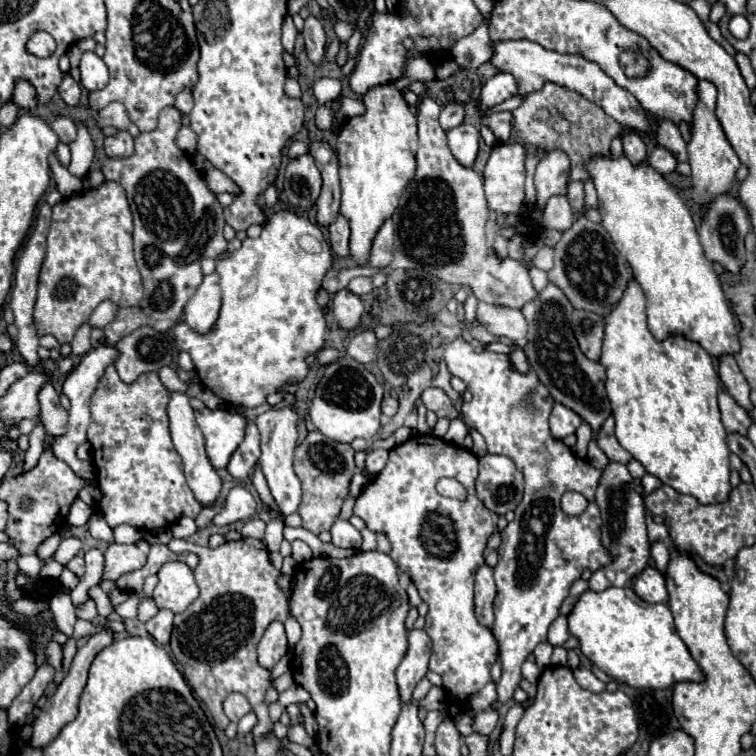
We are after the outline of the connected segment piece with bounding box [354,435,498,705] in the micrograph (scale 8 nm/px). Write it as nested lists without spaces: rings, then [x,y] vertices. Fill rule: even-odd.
[[[414,435],[408,441],[390,449],[386,467],[366,485],[354,503],[354,515],[358,515],[368,529],[374,533],[384,533],[390,539],[390,557],[396,561],[398,569],[410,577],[416,585],[422,601],[428,605],[424,631],[432,641],[430,671],[436,671],[448,693],[448,699],[462,705],[464,699],[480,691],[492,681],[490,667],[496,661],[498,645],[490,629],[480,627],[474,617],[474,575],[478,567],[484,565],[486,541],[498,531],[498,515],[488,511],[474,491],[474,481],[478,475],[478,457],[464,447],[450,445],[434,435]],[[440,477],[458,479],[466,487],[466,499],[448,499],[438,495],[436,483]]]

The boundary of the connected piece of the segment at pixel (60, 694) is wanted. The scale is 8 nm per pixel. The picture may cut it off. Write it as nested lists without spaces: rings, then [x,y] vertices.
[[[100,631],[96,635],[90,637],[90,641],[78,649],[78,653],[74,655],[74,661],[70,665],[70,671],[68,675],[62,679],[62,683],[58,685],[56,693],[46,701],[46,705],[42,707],[42,713],[40,717],[34,721],[34,727],[32,727],[32,737],[30,737],[30,747],[34,749],[40,749],[40,747],[46,747],[50,741],[56,739],[56,735],[62,731],[62,727],[66,723],[70,723],[76,715],[78,715],[78,699],[80,699],[80,693],[84,691],[86,687],[86,679],[88,679],[88,669],[92,665],[92,659],[98,655],[98,651],[102,651],[104,647],[108,647],[112,643],[112,635],[106,633],[106,631]]]

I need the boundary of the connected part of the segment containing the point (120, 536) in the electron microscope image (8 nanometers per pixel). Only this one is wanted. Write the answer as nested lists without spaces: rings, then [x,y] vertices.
[[[118,525],[112,529],[116,543],[134,543],[140,539],[140,531],[130,525]]]

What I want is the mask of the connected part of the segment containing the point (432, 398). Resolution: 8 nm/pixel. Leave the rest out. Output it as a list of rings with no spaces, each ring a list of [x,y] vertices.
[[[438,387],[424,389],[424,393],[422,393],[420,399],[426,405],[426,409],[434,411],[438,417],[448,417],[448,419],[458,417],[458,411],[452,407],[450,397],[442,389],[438,389]]]

